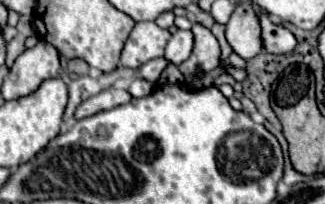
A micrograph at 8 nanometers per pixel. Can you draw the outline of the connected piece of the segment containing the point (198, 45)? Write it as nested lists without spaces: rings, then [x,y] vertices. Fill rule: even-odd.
[[[194,24],[192,32],[194,32],[194,50],[190,58],[178,66],[178,70],[184,76],[194,74],[198,68],[210,72],[220,66],[220,46],[218,46],[216,36],[200,24]]]

